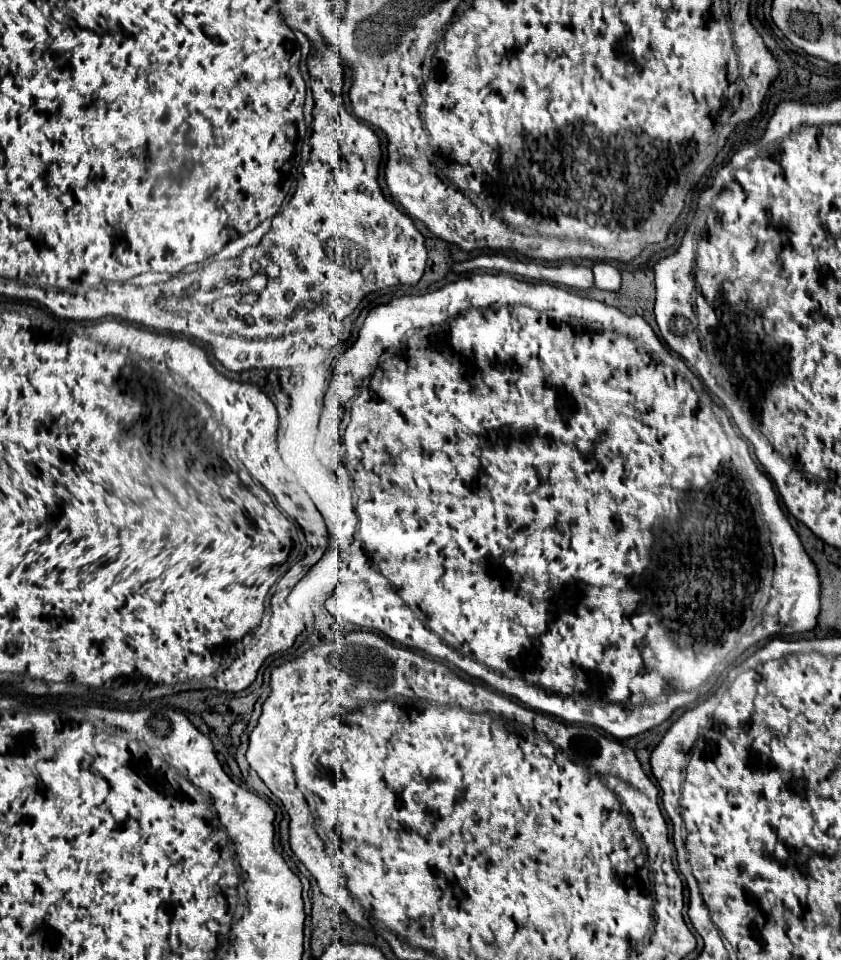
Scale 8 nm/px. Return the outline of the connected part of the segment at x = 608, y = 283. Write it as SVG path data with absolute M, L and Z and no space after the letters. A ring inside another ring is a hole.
M594 263L592 273L594 273L594 285L598 289L608 289L608 291L620 289L620 271L614 265Z

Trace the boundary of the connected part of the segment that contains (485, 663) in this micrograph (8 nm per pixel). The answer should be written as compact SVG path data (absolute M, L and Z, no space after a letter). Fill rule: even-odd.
M476 273L476 275L472 275L472 277L468 277L468 279L460 279L460 281L454 281L454 283L448 283L448 285L444 285L444 287L442 287L442 289L438 289L438 291L432 291L432 293L426 293L426 295L404 295L404 297L398 297L398 299L394 299L394 301L390 301L390 303L386 303L386 305L378 305L378 307L374 307L374 309L370 309L370 313L368 313L368 317L366 317L366 321L364 321L364 325L362 325L362 329L360 329L360 333L358 333L358 339L356 339L356 343L354 343L354 344L353 344L353 346L352 346L352 347L351 347L351 348L349 348L349 349L348 349L348 350L347 350L347 351L346 351L346 352L344 352L344 353L342 353L342 354L340 354L340 355L339 355L339 356L337 356L337 357L336 357L336 359L335 359L335 361L334 361L334 369L333 369L333 373L332 373L332 378L331 378L331 380L330 380L330 384L329 384L329 388L328 388L328 391L327 391L327 392L326 392L326 395L325 395L325 397L324 397L324 407L323 407L323 412L322 412L322 413L321 413L321 416L320 416L320 420L319 420L319 425L318 425L318 430L319 430L319 434L320 434L320 437L321 437L321 438L317 438L317 441L316 441L316 443L317 443L317 445L316 445L316 449L317 449L317 451L318 451L318 455L319 455L319 457L320 457L320 462L321 462L321 463L322 463L322 464L323 464L323 465L325 465L325 466L327 466L327 467L328 467L328 468L329 468L329 469L331 469L331 470L333 470L333 471L335 471L335 472L336 472L336 470L337 470L337 469L338 469L338 468L339 468L339 467L340 467L340 465L341 465L341 464L342 464L342 462L343 462L343 461L342 461L342 459L343 459L343 451L344 451L344 459L346 459L346 469L348 469L348 473L350 473L350 477L352 477L352 487L354 487L354 497L356 497L356 505L354 505L354 511L356 511L356 517L358 517L358 539L360 539L360 541L358 541L358 543L356 543L356 545L354 545L354 565L352 565L352 561L350 561L350 559L348 559L348 561L346 561L346 567L344 567L344 579L342 579L342 581L340 581L340 585L337 585L337 587L336 587L336 591L334 591L334 595L332 595L332 597L330 597L330 599L328 599L328 601L326 601L326 609L328 609L328 611L330 611L330 613L332 613L332 615L334 615L334 617L336 617L336 619L342 619L342 621L346 621L346 623L352 623L352 625L356 625L356 627L360 627L360 629L366 629L366 631L378 631L378 633L382 633L382 635L386 635L386 637L388 637L388 639L392 639L392 641L396 641L396 643L400 643L400 645L404 645L404 647L408 647L408 649L418 649L418 651L424 651L424 653L428 653L428 655L430 655L430 657L434 657L434 659L440 659L440 661L444 661L444 662L445 662L445 663L448 663L448 664L449 664L449 665L451 665L451 666L454 666L454 667L456 667L456 668L458 668L458 669L460 669L460 671L464 671L464 673L467 673L467 675L470 675L470 677L472 677L472 679L478 679L478 681L482 681L482 683L486 683L486 685L488 685L488 687L492 687L492 689L494 689L494 691L498 691L498 693L504 693L504 695L508 695L508 697L516 697L516 699L518 699L518 701L520 701L520 703L524 703L524 705L526 705L526 707L530 707L530 709L534 709L534 711L542 711L542 713L546 713L546 715L554 715L554 717L560 717L560 719L564 719L564 721L568 721L568 723L584 723L584 725L592 725L592 727L598 727L598 729L602 729L602 731L604 731L604 733L608 733L608 735L612 735L612 737L616 737L616 739L626 739L626 737L634 737L634 735L640 735L640 733L644 733L644 731L648 731L648 729L652 729L652 727L658 727L658 725L660 725L660 723L664 723L664 721L666 721L666 719L668 719L668 717L670 717L670 715L672 715L672 713L674 713L674 709L678 709L678 707L684 707L684 705L690 705L690 703L692 703L692 701L696 701L696 697L698 697L698 695L702 695L702 693L700 693L700 691L702 691L702 687L700 687L700 683L704 683L704 679L712 679L712 675L714 675L714 671L716 671L716 667L718 667L718 665L720 665L720 663L722 663L722 661L724 661L724 659L726 659L726 657L730 657L730 655L732 655L732 659L734 659L734 657L738 657L738 655L740 655L740 653L742 653L742 651L744 651L744 649L748 649L748 647L750 647L750 645L754 645L754 643L758 643L758 641L762 641L762 639L766 639L766 637L774 637L774 635L796 635L796 633L804 633L804 631L810 631L810 629L812 629L812 627L814 627L814 625L816 625L816 621L818 621L818 613L820 613L820 577L818 577L818 569L816 569L816 565L814 565L814 561L812 561L812 559L810 559L810 557L808 557L808 553L806 553L806 551L804 551L804 545L802 545L802 541L800 541L800 537L798 537L798 535L796 535L796 531L794 531L794 529L792 529L792 525L790 525L790 521L788 521L788 517L786 517L786 515L784 515L784 513L782 513L782 507L780 507L780 505L778 505L778 503L780 503L780 501L778 501L778 495L776 495L776 491L774 491L774 485L772 485L772 481L770 481L770 479L768 479L768 477L766 477L766 475L764 475L764 473L760 473L760 469L758 469L758 467L756 467L756 463L754 463L754 461L752 461L752 457L750 457L750 451L748 451L748 443L746 443L746 441L744 441L744 439L742 439L742 437L738 437L738 433L736 433L736 431L734 431L734 427L732 427L732 423L730 423L730 419L728 419L728 415L726 415L726 413L724 413L724 409L722 409L722 407L718 407L718 405L716 405L716 403L714 403L714 401L712 401L712 397L710 397L710 395L704 395L704 399L702 399L702 397L700 397L700 395L698 395L698 393L696 393L696 391L694 391L694 379L698 379L698 377L696 377L696 375L694 375L694 373L692 373L692 371L690 371L690 369L688 369L688 367L686 367L686 365L684 365L684 363L682 363L682 359L678 359L678 357L676 357L676 355L672 355L672 353L670 353L670 351L666 351L666 347L664 347L664 345L662 345L662 343L660 343L660 341L658 341L658 337L656 337L656 335L654 335L654 331L652 331L652 329L650 329L650 325L648 325L648 337L646 337L646 333L644 333L644 331L646 331L646 329L644 329L644 327L646 327L646 325L640 325L640 327L642 327L642 329L640 329L640 333L636 333L636 335L632 335L632 333L628 333L628 331L624 331L624 323L612 323L612 319L604 319L604 315L600 315L600 307L604 307L604 305L606 305L606 304L604 304L604 303L602 303L602 302L599 302L599 301L596 301L596 300L594 300L594 299L588 299L588 297L580 297L580 295L576 295L576 293L574 293L574 292L573 292L573 291L570 291L570 290L568 290L568 289L565 289L565 288L563 288L563 287L562 287L562 284L561 284L561 285L560 285L560 284L556 284L556 283L550 283L550 282L548 282L548 281L544 281L544 280L534 280L534 281L533 281L533 280L528 280L528 279L526 279L526 278L524 278L524 277L521 277L521 276L519 276L519 275L513 275L513 274L509 274L509 273L496 273L496 274L494 274L494 273ZM355 393L356 393L356 397L354 397L354 403L352 403L352 421L350 421L350 423L348 423L348 427L346 427L346 433L344 433L344 450L343 450L343 448L342 448L342 438L341 438L341 433L340 433L340 423L341 423L341 422L342 422L342 420L343 420L343 418L344 418L344 415L345 415L345 414L344 414L344 413L345 413L345 409L344 409L344 405L346 405L346 403L347 403L347 402L348 402L348 400L350 400L350 398L351 398L351 397L353 397L353 396L354 396L354 395L355 395ZM692 477L700 477L700 479L698 479L698 483L692 483Z

